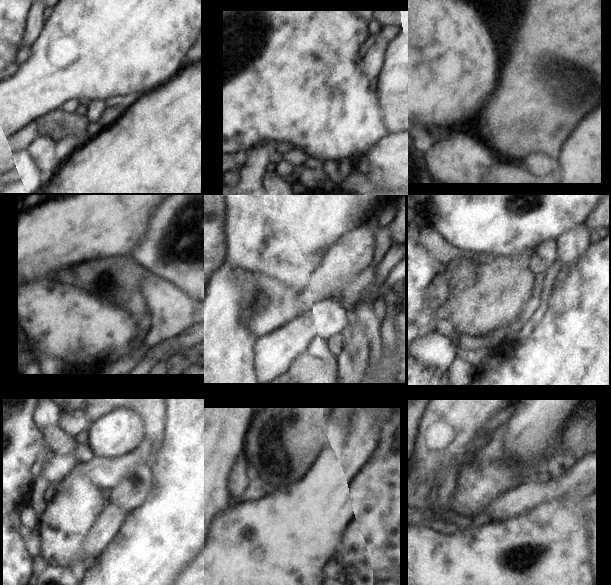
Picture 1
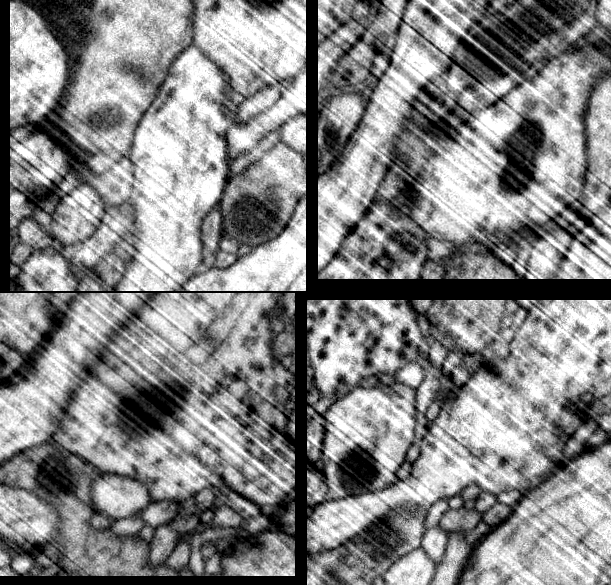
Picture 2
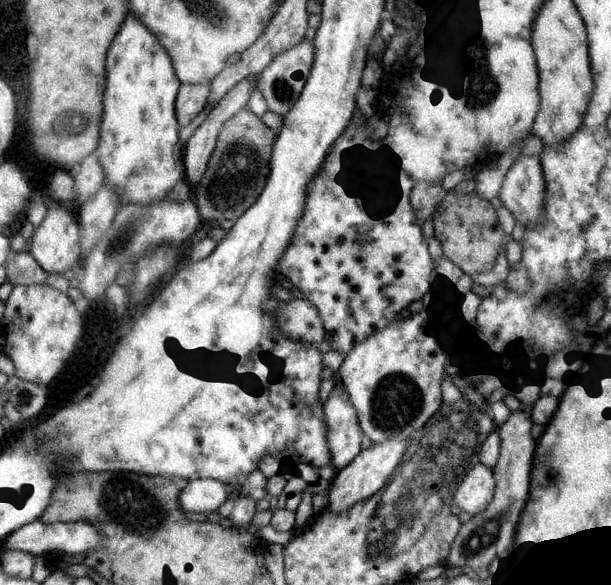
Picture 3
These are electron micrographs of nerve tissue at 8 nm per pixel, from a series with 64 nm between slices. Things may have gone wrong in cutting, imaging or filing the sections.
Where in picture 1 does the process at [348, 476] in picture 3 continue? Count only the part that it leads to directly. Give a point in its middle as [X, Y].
[129, 17]

